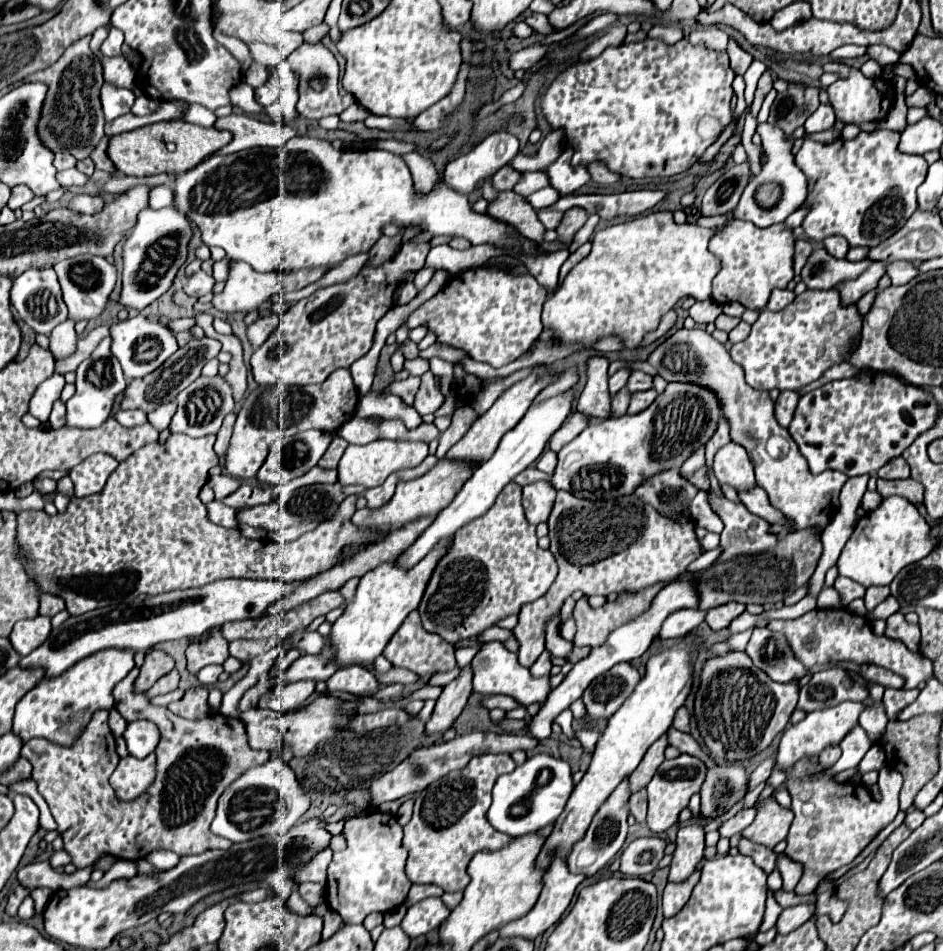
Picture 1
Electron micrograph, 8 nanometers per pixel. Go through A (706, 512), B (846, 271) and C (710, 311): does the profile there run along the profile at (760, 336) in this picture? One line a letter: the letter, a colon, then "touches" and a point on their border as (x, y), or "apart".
A: apart
B: touches (820, 289)
C: apart

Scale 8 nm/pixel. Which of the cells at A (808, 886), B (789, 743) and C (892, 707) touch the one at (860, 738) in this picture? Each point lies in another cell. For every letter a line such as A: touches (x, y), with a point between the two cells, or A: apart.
A: touches (823, 773)
B: touches (847, 733)
C: apart

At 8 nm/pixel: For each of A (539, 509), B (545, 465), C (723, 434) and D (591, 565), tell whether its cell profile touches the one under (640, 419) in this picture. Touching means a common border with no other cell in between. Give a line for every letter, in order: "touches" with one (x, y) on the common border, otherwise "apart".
A: touches (551, 486)
B: touches (555, 466)
C: touches (714, 431)
D: touches (593, 500)

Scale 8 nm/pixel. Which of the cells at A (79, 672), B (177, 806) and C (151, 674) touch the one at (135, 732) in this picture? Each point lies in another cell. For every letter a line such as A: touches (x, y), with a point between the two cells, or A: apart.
A: apart
B: touches (155, 725)
C: apart

